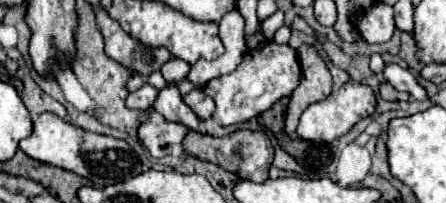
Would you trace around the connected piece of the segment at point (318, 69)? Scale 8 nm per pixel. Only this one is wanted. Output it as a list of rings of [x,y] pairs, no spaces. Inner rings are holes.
[[[302,45],[298,49],[298,57],[300,57],[300,67],[302,67],[302,79],[296,91],[292,91],[290,103],[286,109],[286,133],[292,139],[296,137],[296,125],[304,109],[316,101],[326,99],[332,91],[330,71],[326,63],[322,61],[322,57],[318,55],[316,47]]]

